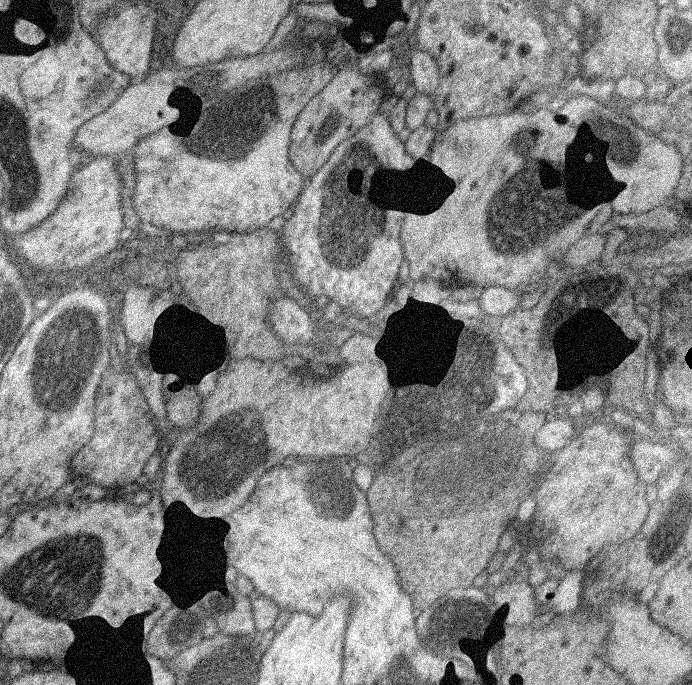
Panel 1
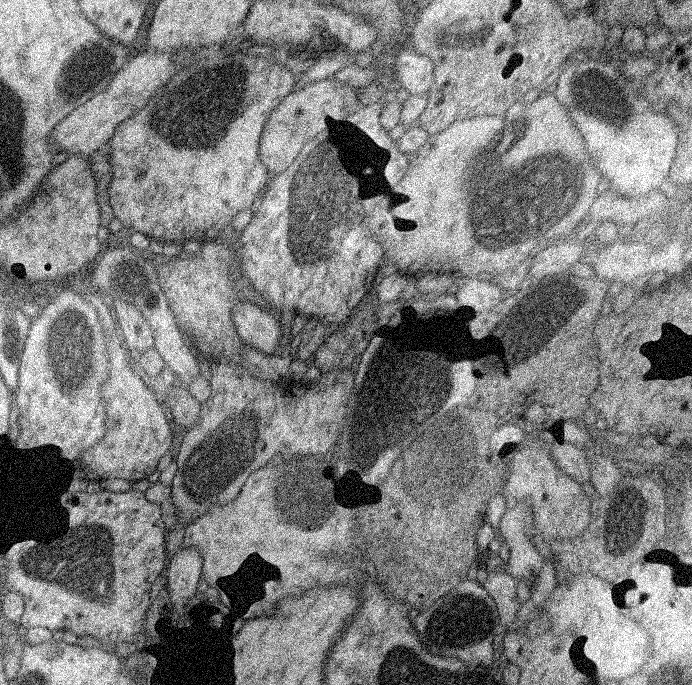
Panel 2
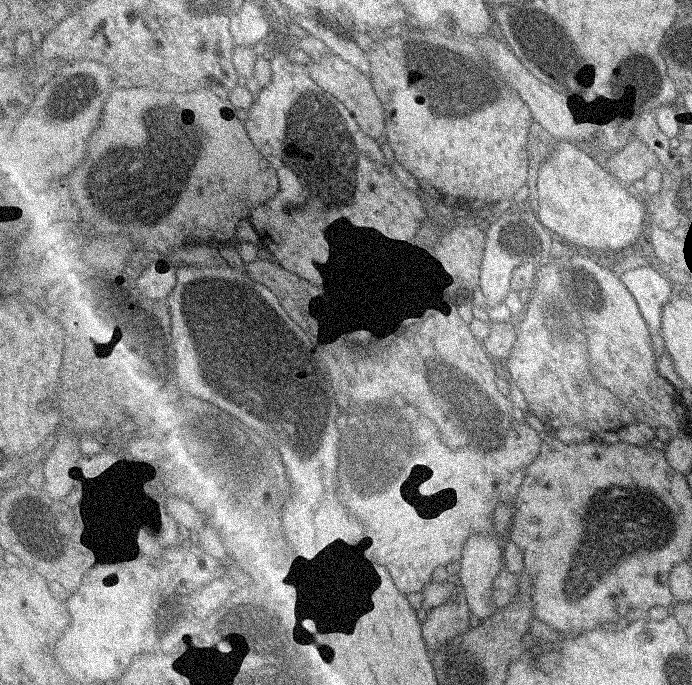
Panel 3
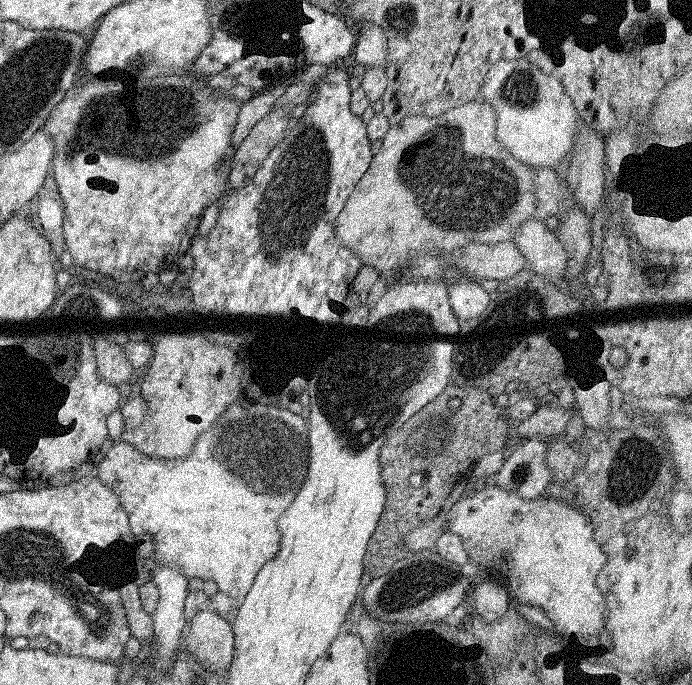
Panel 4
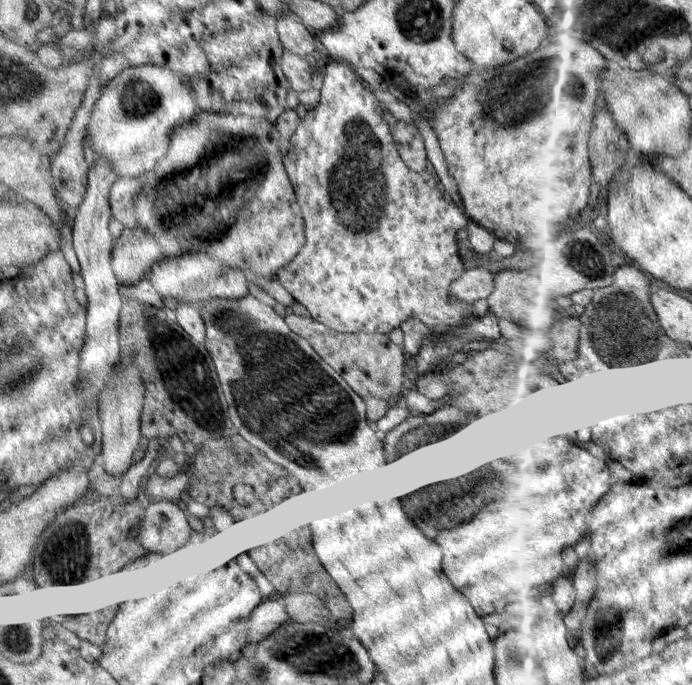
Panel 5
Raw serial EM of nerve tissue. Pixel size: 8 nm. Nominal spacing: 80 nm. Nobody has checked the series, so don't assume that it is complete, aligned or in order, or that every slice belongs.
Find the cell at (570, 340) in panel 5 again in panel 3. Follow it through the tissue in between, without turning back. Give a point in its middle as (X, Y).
(501, 344)

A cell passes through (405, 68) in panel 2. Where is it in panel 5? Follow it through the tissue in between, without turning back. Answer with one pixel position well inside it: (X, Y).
(296, 38)

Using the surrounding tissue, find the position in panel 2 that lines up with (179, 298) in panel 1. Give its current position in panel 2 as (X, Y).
(165, 310)

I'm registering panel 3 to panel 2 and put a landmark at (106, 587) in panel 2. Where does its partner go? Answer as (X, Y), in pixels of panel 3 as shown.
(580, 563)

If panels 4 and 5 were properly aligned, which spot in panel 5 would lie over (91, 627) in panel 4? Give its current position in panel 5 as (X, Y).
(616, 628)

